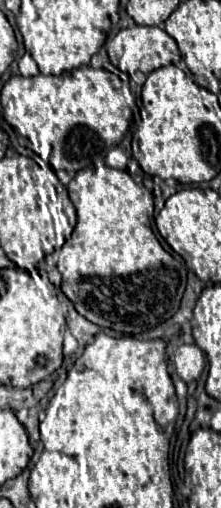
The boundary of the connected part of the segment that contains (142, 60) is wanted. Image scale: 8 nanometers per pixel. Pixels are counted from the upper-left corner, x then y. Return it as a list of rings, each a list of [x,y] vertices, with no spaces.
[[[134,25],[122,29],[112,39],[112,47],[118,57],[118,69],[124,73],[142,71],[148,75],[154,69],[180,61],[176,41],[160,27]]]

